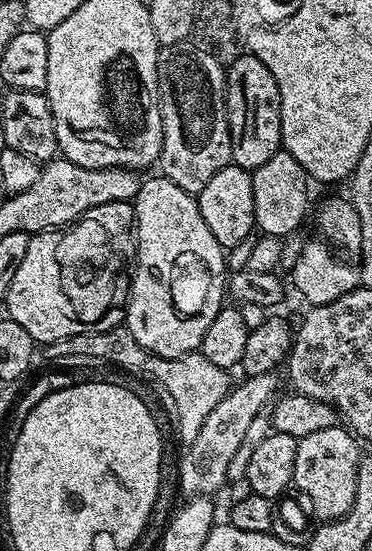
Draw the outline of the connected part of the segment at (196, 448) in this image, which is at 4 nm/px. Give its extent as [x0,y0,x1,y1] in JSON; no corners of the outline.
[179,372,279,499]

